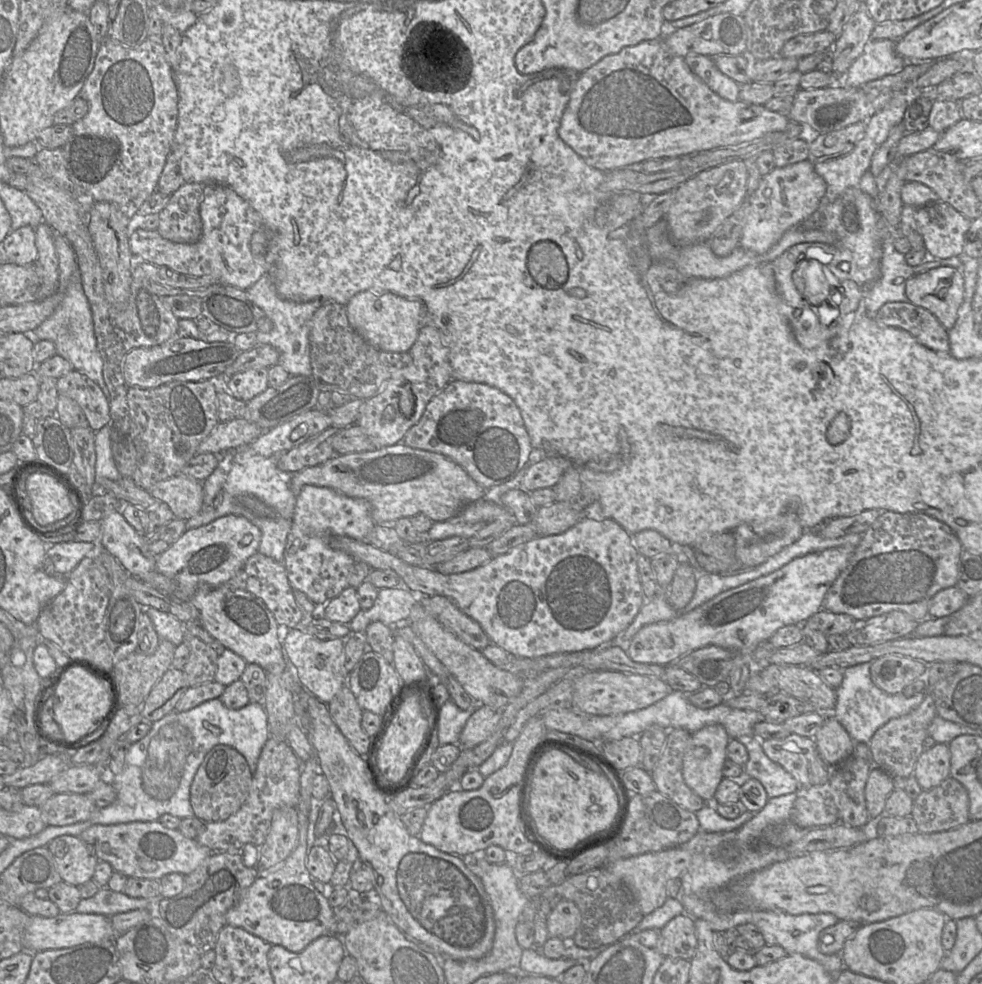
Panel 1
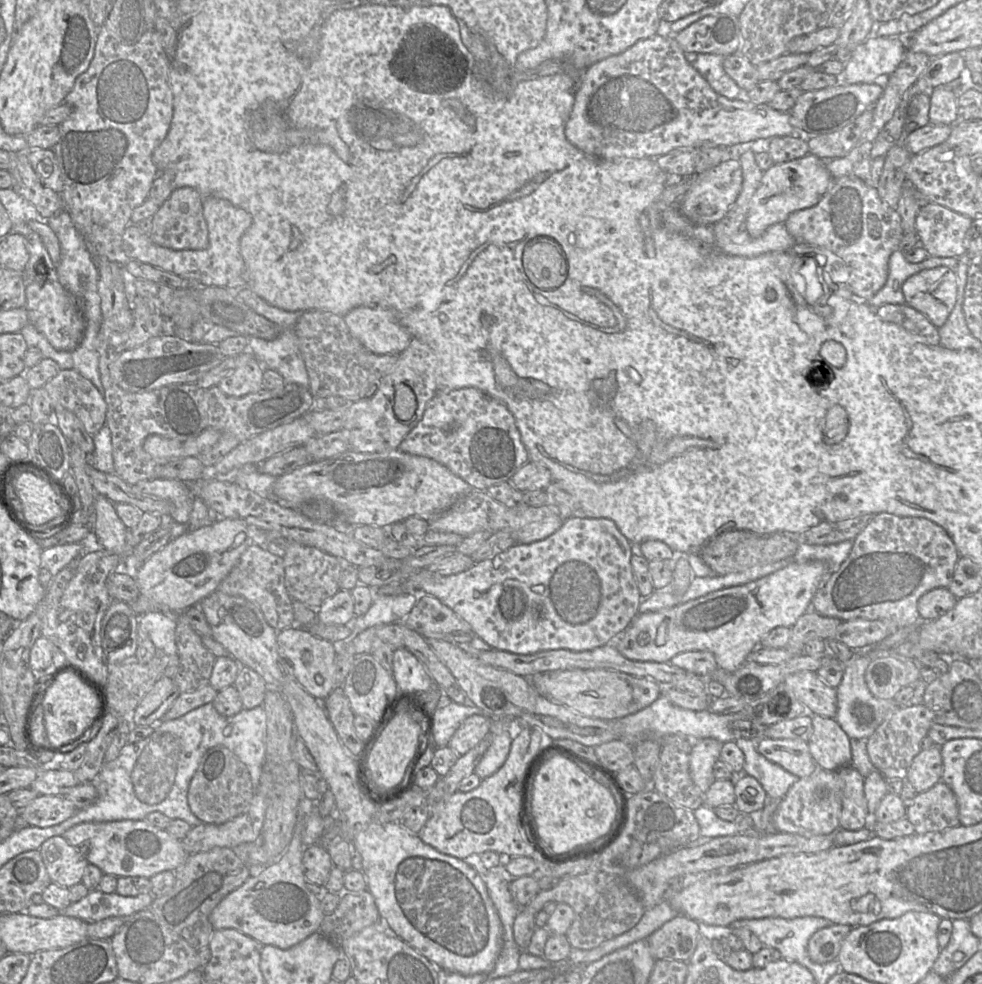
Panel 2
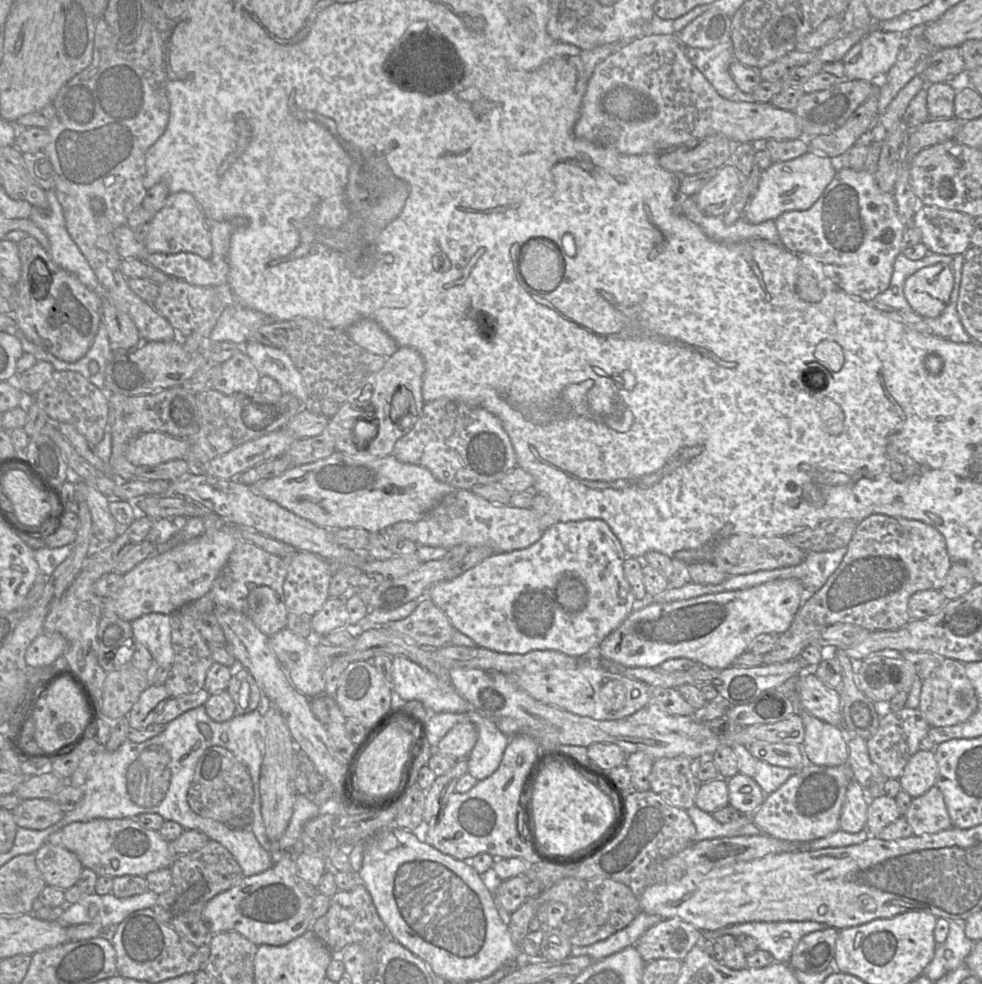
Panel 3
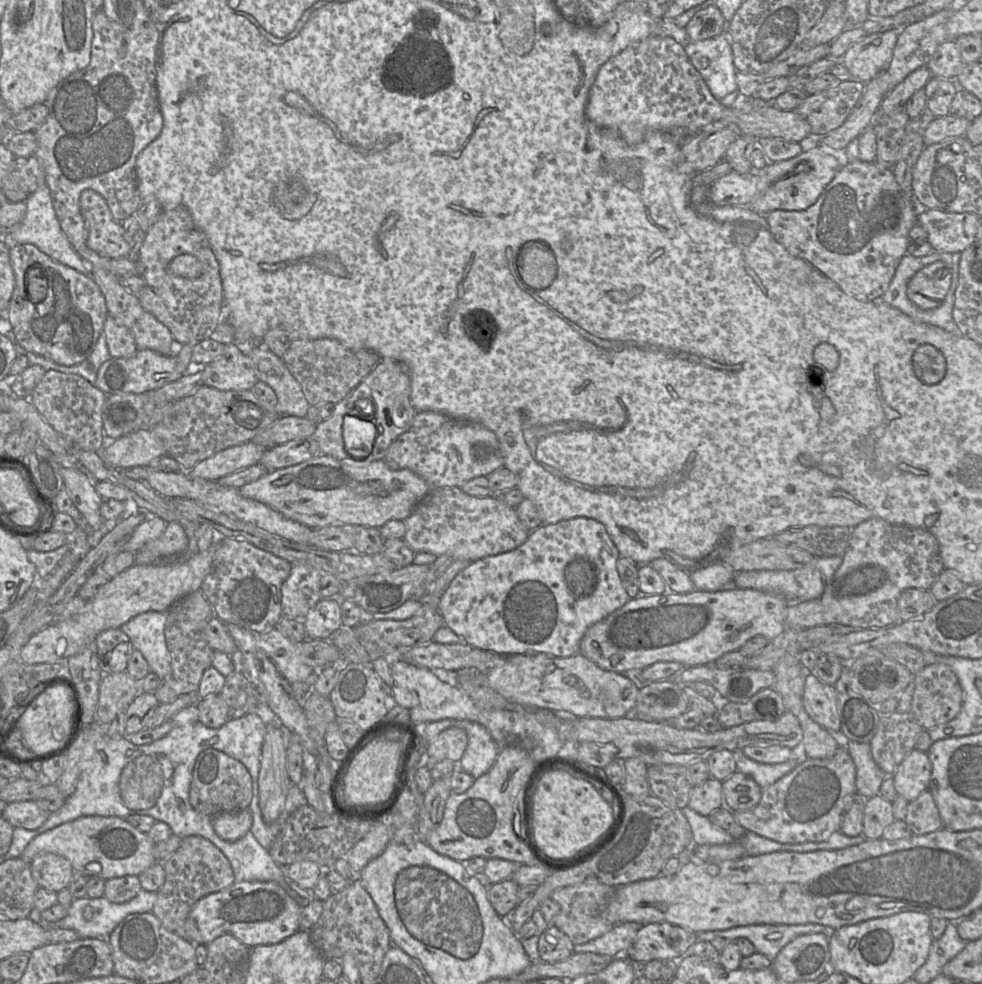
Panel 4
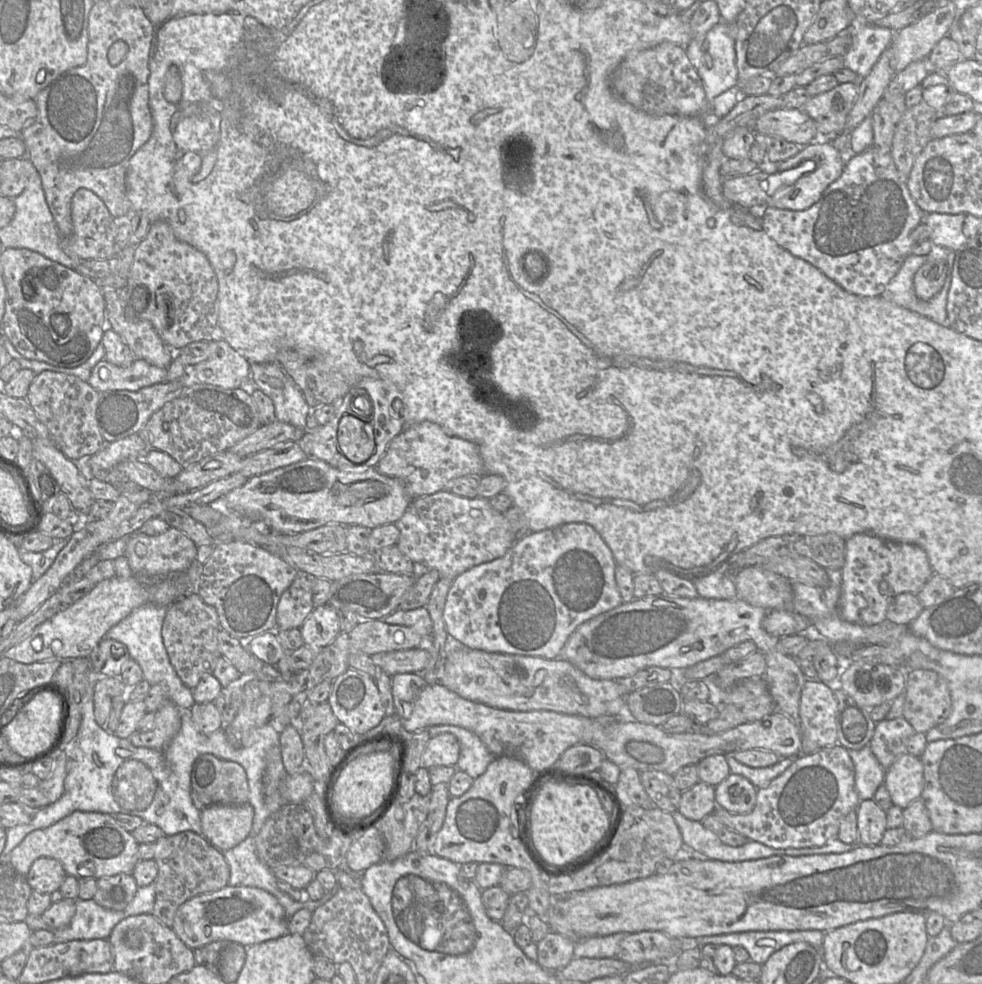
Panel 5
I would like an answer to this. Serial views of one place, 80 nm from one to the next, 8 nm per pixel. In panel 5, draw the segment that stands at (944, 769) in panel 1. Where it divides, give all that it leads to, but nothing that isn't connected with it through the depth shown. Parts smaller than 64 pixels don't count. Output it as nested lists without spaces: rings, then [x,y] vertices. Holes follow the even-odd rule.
[[[902,754],[886,770],[884,785],[892,804],[902,809],[920,798],[924,787],[924,768],[920,757]]]

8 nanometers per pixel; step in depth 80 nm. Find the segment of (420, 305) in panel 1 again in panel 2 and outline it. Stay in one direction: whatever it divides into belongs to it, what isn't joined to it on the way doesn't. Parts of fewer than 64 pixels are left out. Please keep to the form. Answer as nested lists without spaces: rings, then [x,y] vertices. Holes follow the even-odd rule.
[[[359,306],[343,318],[350,333],[375,354],[399,355],[412,340],[396,315],[385,307]]]

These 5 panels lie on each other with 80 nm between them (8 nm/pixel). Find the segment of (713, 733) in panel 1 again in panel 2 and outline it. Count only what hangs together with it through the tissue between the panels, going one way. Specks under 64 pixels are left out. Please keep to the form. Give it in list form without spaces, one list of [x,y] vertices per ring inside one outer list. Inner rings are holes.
[[[714,738],[695,740],[692,744],[689,761],[691,779],[704,794],[716,780],[714,764],[719,760],[723,743]]]

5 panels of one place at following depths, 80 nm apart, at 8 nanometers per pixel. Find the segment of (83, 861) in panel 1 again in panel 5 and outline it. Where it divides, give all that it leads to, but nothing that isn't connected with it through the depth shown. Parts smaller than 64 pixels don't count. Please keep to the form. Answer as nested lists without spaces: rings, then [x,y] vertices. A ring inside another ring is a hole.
[[[38,858],[31,865],[26,880],[33,891],[51,894],[58,891],[67,874],[53,858]]]

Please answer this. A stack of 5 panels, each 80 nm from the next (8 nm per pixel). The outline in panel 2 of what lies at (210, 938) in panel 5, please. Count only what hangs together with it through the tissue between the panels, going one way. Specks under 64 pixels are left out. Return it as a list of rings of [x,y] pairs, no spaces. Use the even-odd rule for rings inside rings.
[[[299,816],[292,840],[286,851],[273,863],[258,870],[258,874],[250,876],[247,881],[228,894],[211,912],[209,920],[214,930],[235,929],[264,945],[272,945],[279,949],[289,949],[311,934],[319,930],[325,917],[319,898],[306,887],[302,857],[305,845],[299,830]]]

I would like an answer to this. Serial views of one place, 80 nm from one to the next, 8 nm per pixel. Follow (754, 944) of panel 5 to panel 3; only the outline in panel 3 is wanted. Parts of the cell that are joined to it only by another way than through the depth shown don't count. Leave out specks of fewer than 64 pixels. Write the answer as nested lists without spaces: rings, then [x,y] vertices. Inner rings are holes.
[[[816,921],[747,922],[701,932],[704,940],[715,940],[723,935],[749,935],[755,939],[760,950],[773,955],[775,962],[788,964],[803,936],[828,927],[827,924]]]

